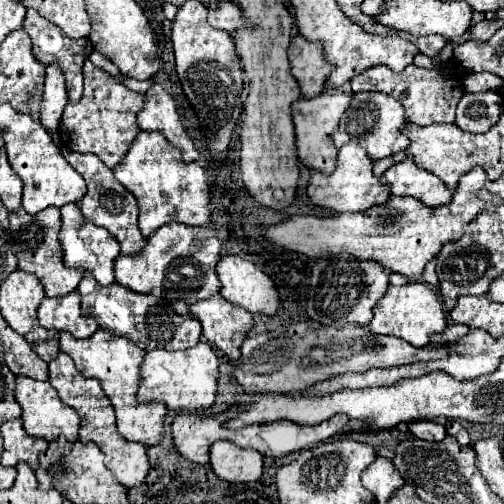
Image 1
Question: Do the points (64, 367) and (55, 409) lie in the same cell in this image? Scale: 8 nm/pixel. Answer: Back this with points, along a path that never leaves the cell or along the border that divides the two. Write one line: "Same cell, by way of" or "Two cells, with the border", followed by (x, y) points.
Two cells, with the border (49, 381), (56, 388), (60, 399), (72, 407), (72, 409), (75, 409), (75, 412), (79, 415), (79, 440)

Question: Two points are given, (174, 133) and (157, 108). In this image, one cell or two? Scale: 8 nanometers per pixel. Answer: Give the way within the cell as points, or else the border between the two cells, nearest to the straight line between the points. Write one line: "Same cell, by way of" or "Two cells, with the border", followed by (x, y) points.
Same cell, by way of (167, 120)

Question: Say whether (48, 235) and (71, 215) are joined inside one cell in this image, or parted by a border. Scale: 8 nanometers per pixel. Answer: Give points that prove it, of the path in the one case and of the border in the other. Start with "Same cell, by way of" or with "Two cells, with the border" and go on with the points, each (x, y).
Two cells, with the border (60, 208), (61, 229), (59, 232), (59, 242), (62, 248), (64, 265), (75, 270), (85, 271)

